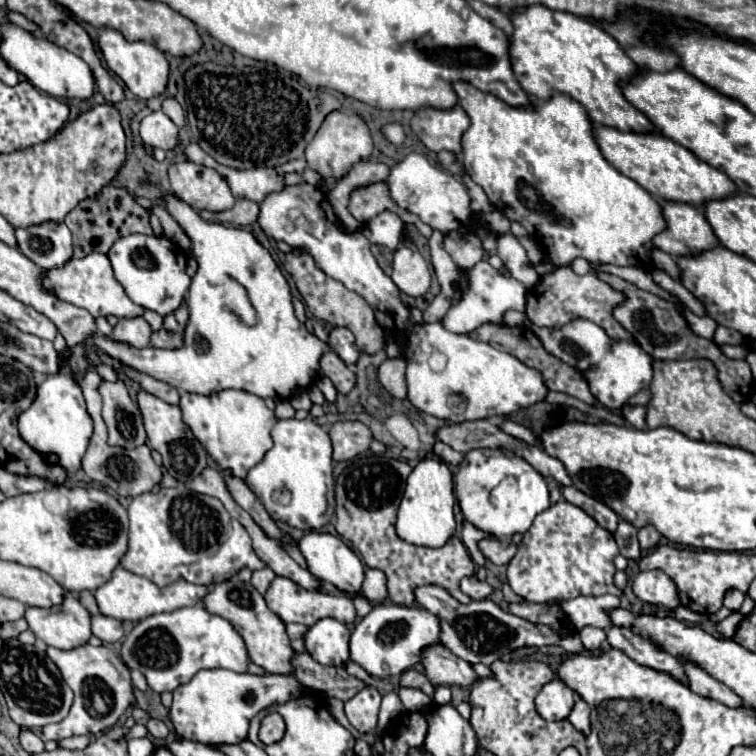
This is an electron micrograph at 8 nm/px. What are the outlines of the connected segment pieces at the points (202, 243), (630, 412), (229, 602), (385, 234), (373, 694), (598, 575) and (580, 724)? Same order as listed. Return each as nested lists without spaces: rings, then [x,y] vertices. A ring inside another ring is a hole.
[[[172,192],[164,194],[164,208],[190,238],[192,254],[198,260],[198,272],[192,278],[186,300],[190,308],[190,318],[184,330],[182,348],[176,350],[162,350],[152,346],[134,348],[126,342],[118,342],[112,336],[104,336],[104,334],[94,334],[90,340],[92,346],[98,352],[118,360],[124,368],[132,368],[136,372],[148,374],[184,392],[210,396],[220,390],[236,388],[256,394],[260,398],[282,400],[306,390],[308,384],[316,380],[316,374],[320,374],[320,358],[326,352],[330,352],[330,346],[320,338],[316,338],[312,332],[308,332],[306,326],[296,318],[292,306],[292,294],[288,294],[288,282],[280,272],[278,264],[274,262],[272,254],[254,238],[252,232],[200,218],[200,214],[190,204],[186,204],[182,198],[178,198]]]
[[[626,404],[626,406],[622,408],[622,414],[624,414],[624,418],[626,418],[634,428],[640,428],[640,430],[646,428],[646,406],[630,406],[630,404]]]
[[[236,576],[230,580],[218,582],[204,596],[204,608],[210,614],[218,614],[218,616],[226,618],[236,628],[236,632],[242,636],[242,640],[246,644],[250,662],[262,666],[266,672],[272,672],[272,674],[294,672],[294,668],[290,664],[294,650],[290,648],[290,640],[286,636],[286,626],[274,612],[270,612],[270,608],[264,602],[264,596],[258,594],[258,590],[252,584],[246,584],[246,582],[238,580]]]
[[[386,210],[386,212],[374,216],[372,220],[368,220],[362,226],[362,234],[372,244],[380,244],[390,250],[396,250],[396,246],[402,238],[402,228],[404,228],[404,222],[398,218],[398,214]]]
[[[366,686],[344,704],[346,716],[358,732],[370,732],[376,728],[380,700],[382,700],[380,692],[374,686]]]
[[[558,500],[546,512],[540,512],[524,532],[518,552],[508,564],[508,584],[528,602],[554,602],[606,593],[621,597],[623,591],[612,582],[616,554],[618,546],[610,532],[600,528],[582,508]]]
[[[582,698],[576,700],[572,712],[568,714],[568,722],[570,722],[578,732],[582,732],[584,736],[590,734],[590,708],[588,708],[588,704],[586,704]]]

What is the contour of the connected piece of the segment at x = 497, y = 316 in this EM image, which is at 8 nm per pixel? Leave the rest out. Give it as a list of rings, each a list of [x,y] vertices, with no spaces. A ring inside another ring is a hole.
[[[486,260],[472,266],[466,272],[466,276],[468,276],[468,288],[460,292],[458,300],[450,306],[450,310],[446,312],[446,316],[442,320],[446,330],[450,330],[454,334],[470,334],[472,330],[476,330],[478,326],[482,326],[486,322],[500,324],[508,310],[524,312],[526,288],[522,288],[522,284],[518,284],[518,280],[494,270]]]

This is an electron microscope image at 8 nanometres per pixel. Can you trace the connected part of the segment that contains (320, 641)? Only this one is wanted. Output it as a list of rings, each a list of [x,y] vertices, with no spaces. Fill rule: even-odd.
[[[334,618],[318,620],[304,634],[306,652],[324,666],[346,666],[348,644],[350,630]]]

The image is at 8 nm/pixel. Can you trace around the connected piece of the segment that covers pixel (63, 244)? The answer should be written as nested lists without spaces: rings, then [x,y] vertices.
[[[64,222],[16,228],[16,242],[20,252],[44,270],[62,266],[72,256],[72,236]]]

